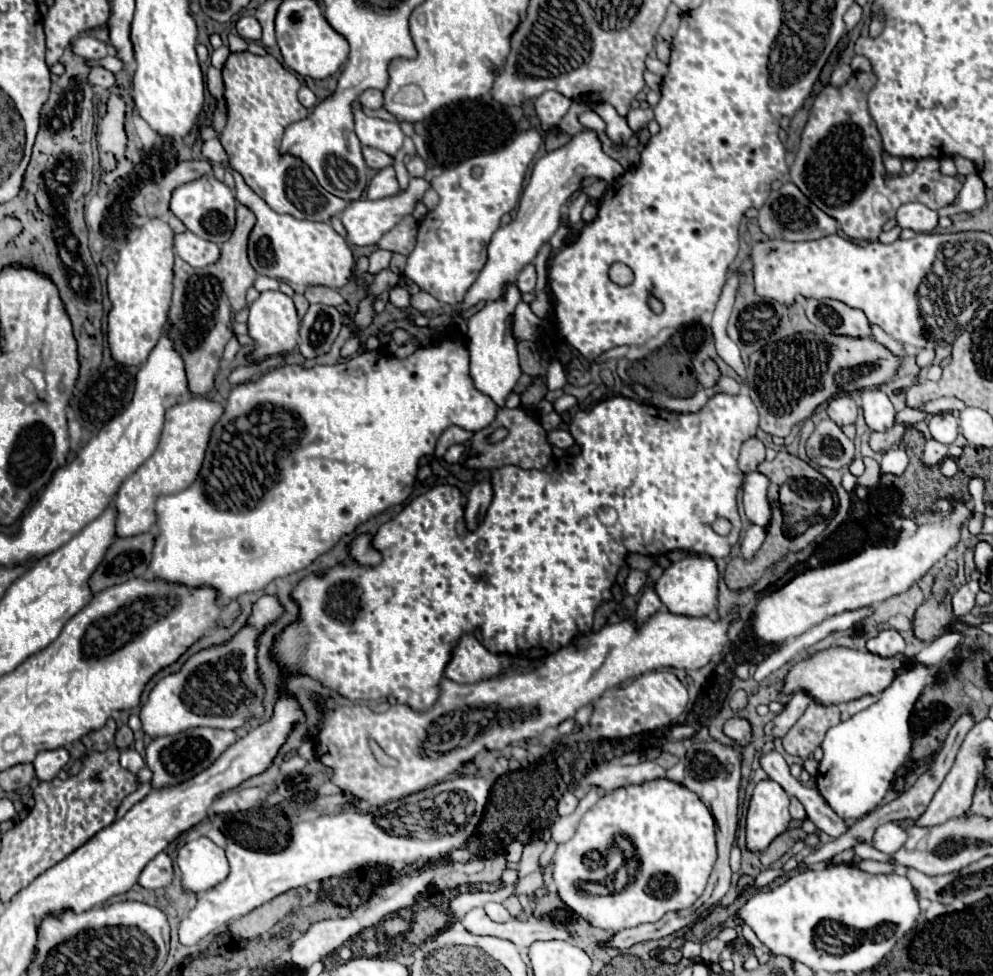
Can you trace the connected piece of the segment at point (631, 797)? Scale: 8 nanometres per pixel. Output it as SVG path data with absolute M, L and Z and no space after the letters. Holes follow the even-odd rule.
M668 778L644 782L638 786L620 788L604 798L600 798L580 820L578 832L568 842L560 844L554 854L552 876L558 886L560 898L584 920L596 928L606 930L624 930L634 928L644 922L656 922L666 912L690 908L698 896L704 892L712 866L716 862L716 840L714 840L714 818L710 810L696 798L694 792L676 784ZM618 838L628 840L634 858L638 860L638 870L634 876L626 878L626 884L618 886L616 872L628 864Z

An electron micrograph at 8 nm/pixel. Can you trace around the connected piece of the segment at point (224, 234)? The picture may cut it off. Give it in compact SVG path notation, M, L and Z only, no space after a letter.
M204 174L204 178L196 178L184 186L178 186L172 192L170 210L184 222L184 226L194 232L196 236L222 244L232 236L234 230L234 216L236 216L236 200L232 190L216 180L212 174Z

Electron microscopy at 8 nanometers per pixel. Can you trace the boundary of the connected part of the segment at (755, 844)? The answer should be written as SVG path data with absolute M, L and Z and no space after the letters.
M768 778L756 784L746 816L746 844L752 852L762 852L788 828L788 804L790 798L778 782Z

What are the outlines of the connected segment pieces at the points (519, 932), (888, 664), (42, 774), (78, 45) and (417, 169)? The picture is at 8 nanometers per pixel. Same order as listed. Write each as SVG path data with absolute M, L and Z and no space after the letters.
M482 914L478 922L476 934L486 934L486 936L496 936L514 942L520 948L528 948L536 940L568 940L568 932L560 928L544 928L540 920L508 920L508 922L492 922L488 916Z
M832 646L828 650L820 650L810 654L808 658L796 662L786 678L782 692L784 694L794 694L798 690L806 692L814 702L820 702L824 706L828 704L844 704L850 700L856 700L866 694L880 694L884 688L888 688L896 676L896 670L904 662L904 654L892 656L892 658L882 658L870 652L858 652L846 646Z
M58 748L58 750L46 750L46 752L40 752L36 756L36 760L32 762L34 766L34 772L36 772L36 778L40 782L46 782L46 780L52 780L58 776L60 768L68 762L68 752L64 748Z
M78 36L70 42L72 52L82 56L82 58L90 58L90 60L98 60L102 56L108 54L108 46L92 36Z
M414 156L414 158L406 164L406 168L408 168L408 174L410 174L412 178L420 178L420 176L426 174L426 166L424 166L424 162L422 162L420 156Z

